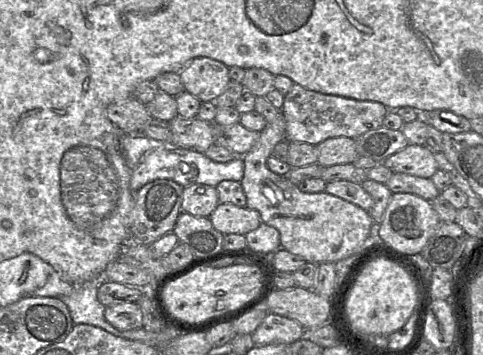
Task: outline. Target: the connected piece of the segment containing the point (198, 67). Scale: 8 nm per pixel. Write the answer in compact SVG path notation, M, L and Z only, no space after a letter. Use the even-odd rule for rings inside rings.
M198 57L189 62L179 74L187 92L201 102L213 102L226 90L230 81L228 70L218 60Z

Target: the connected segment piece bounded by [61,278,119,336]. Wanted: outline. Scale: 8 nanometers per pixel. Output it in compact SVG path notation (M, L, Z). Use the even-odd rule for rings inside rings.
M96 278L74 285L73 292L61 299L67 305L75 325L93 325L114 336L119 336L119 330L111 326L105 319L104 311L106 307L97 298L97 290L102 281L103 278Z

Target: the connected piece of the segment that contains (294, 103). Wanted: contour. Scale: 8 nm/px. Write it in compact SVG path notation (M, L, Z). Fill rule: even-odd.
M294 83L285 94L281 113L286 124L286 138L289 142L318 145L328 138L358 136L383 126L390 110L380 102L361 101L338 95L312 91Z

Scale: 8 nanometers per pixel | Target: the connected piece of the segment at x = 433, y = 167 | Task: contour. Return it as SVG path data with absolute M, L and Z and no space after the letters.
M409 144L382 163L393 173L405 173L422 178L431 178L438 170L433 152L426 145Z

